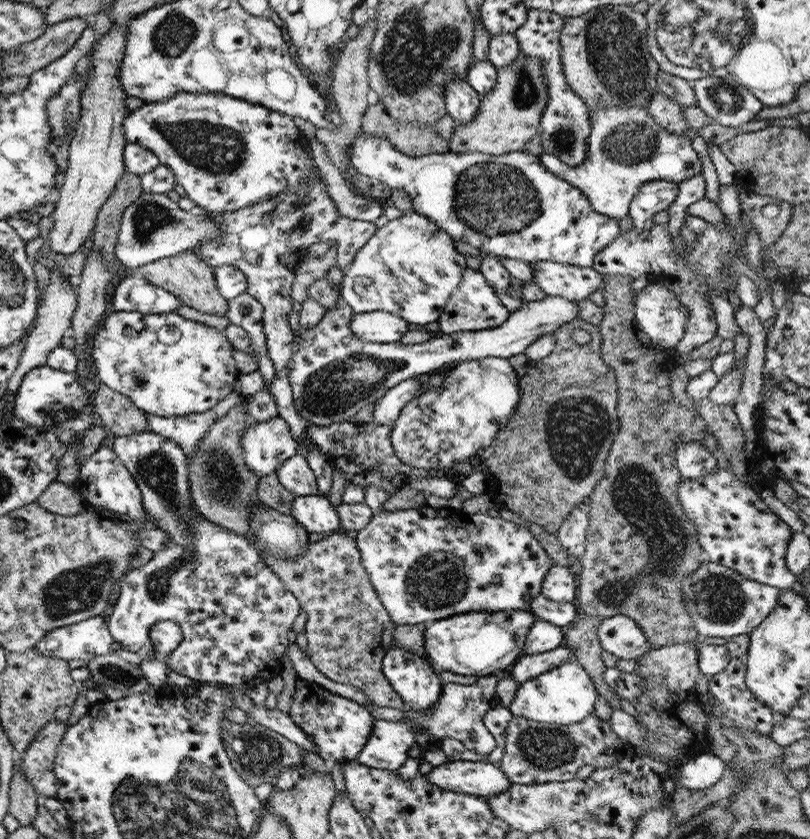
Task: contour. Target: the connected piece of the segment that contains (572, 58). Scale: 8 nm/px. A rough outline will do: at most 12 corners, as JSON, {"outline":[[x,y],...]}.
{"outline":[[631,6],[569,17],[563,78],[589,114],[656,92]]}

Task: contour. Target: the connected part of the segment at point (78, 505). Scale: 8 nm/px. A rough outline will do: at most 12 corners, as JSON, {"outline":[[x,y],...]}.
{"outline":[[53,481],[36,499],[59,516],[88,509],[67,483]]}

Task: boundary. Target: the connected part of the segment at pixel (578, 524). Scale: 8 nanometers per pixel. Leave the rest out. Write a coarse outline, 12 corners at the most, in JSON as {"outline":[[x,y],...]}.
{"outline":[[586,497],[554,535],[572,561],[584,551]]}

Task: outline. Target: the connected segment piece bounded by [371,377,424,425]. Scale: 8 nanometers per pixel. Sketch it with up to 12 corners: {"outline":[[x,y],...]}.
{"outline":[[411,377],[377,400],[371,423],[391,425],[398,412],[423,391]]}

